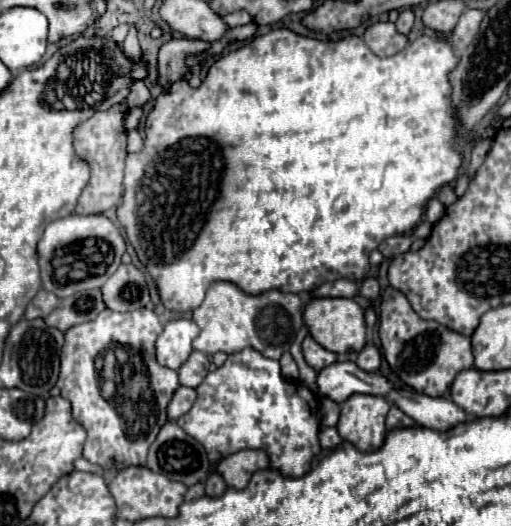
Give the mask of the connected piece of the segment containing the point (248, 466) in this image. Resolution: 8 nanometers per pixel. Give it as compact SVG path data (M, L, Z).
M241 450L217 464L217 472L225 478L227 486L237 490L245 488L251 476L263 468L269 468L269 456L265 450Z

